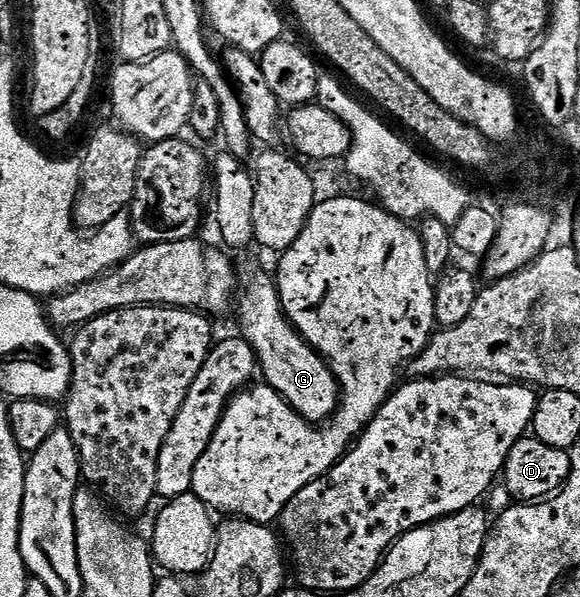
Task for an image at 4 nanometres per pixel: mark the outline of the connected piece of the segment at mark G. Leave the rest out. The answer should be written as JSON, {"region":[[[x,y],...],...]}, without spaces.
{"region":[[[260,269],[252,270],[247,272],[246,275],[242,274],[240,276],[239,290],[235,295],[235,312],[237,311],[237,319],[241,322],[240,334],[251,345],[251,349],[257,355],[259,371],[263,379],[265,375],[264,382],[273,390],[279,392],[308,423],[314,425],[324,424],[336,411],[337,405],[341,401],[341,388],[337,378],[334,377],[333,370],[329,368],[328,362],[322,359],[298,335],[297,328],[286,319],[284,311],[281,310],[281,295],[277,291],[274,276]]]}

